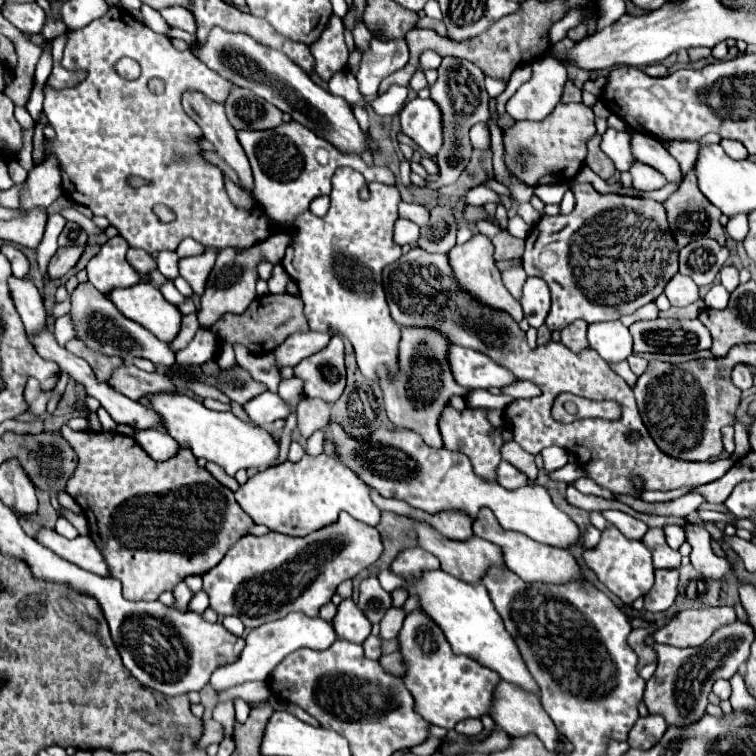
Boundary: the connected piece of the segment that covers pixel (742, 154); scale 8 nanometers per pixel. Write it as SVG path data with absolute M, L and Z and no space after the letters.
M722 140L722 142L720 142L720 146L724 146L724 148L726 148L726 154L728 154L730 158L738 158L738 160L748 158L748 150L744 148L744 144L742 144L742 142L734 142L734 140Z

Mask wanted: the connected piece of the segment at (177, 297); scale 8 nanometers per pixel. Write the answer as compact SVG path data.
M166 280L162 286L160 286L160 292L164 294L164 298L168 298L170 300L170 304L174 304L174 306L178 306L178 304L182 304L186 298L174 288L174 282L172 280Z

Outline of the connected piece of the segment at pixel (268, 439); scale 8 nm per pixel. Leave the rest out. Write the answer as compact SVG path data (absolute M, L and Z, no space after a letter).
M164 392L164 394L148 394L148 408L154 410L166 432L182 446L190 448L196 458L204 458L208 462L216 462L222 466L230 476L234 476L240 468L268 468L274 464L278 456L278 444L274 438L260 426L246 424L238 420L232 412L214 412L208 410L200 400L194 400L184 394Z

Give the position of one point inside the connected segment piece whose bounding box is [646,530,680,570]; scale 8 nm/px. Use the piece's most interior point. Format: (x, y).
(664, 557)

